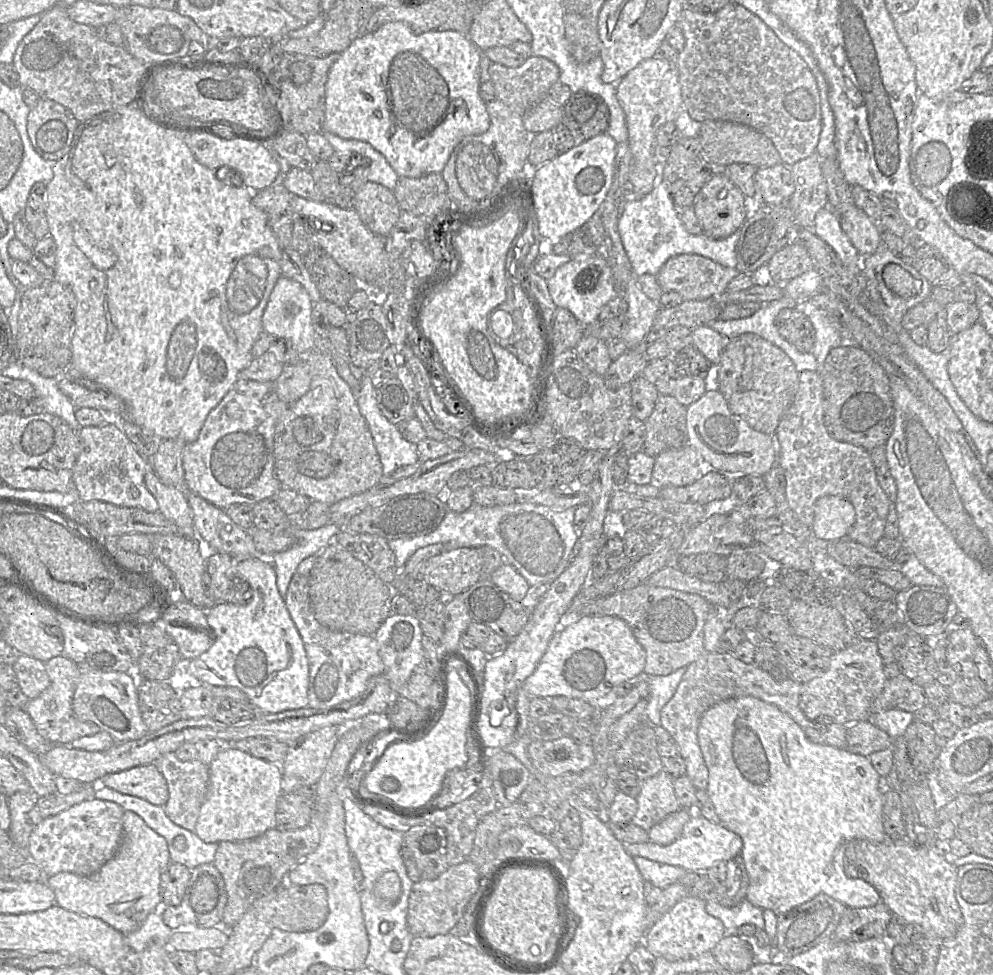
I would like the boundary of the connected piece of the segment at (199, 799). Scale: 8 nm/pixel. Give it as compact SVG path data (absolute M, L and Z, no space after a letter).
M175 752L164 754L157 759L155 764L165 777L168 785L169 799L163 806L166 815L176 825L194 832L208 789L209 765L199 759L181 761Z

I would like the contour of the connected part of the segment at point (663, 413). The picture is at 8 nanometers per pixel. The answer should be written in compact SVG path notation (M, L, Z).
M659 395L652 414L644 422L646 438L643 451L656 457L669 449L689 445L687 407L674 395Z

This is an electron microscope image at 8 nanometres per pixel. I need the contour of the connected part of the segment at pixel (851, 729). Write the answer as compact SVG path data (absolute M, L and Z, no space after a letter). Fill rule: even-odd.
M859 721L848 726L846 749L868 757L874 752L892 749L893 739L869 721Z

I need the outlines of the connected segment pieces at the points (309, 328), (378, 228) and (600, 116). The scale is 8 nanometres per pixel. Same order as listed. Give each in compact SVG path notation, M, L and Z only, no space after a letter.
M280 276L262 316L262 328L276 340L290 342L299 354L307 355L315 348L315 329L312 323L311 301L305 288L297 281Z
M369 181L354 191L354 209L363 223L373 233L387 237L400 217L400 207L393 191Z
M577 91L562 107L561 120L552 130L558 154L606 132L609 109L599 95Z

